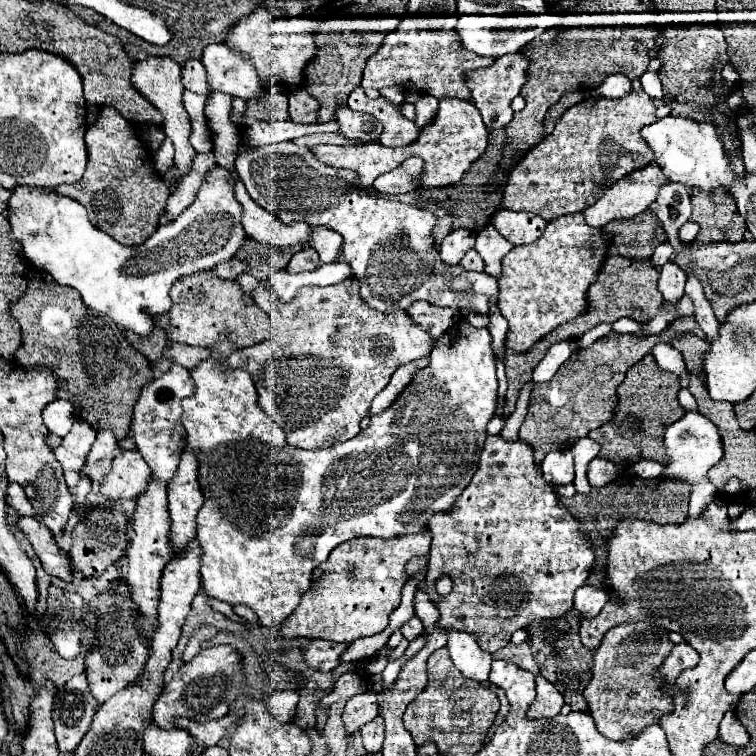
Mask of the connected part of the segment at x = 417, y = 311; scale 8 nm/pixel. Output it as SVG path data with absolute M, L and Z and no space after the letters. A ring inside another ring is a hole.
M414 302L408 308L408 316L420 324L434 338L440 338L448 328L460 320L460 312L454 308L440 308L428 302Z

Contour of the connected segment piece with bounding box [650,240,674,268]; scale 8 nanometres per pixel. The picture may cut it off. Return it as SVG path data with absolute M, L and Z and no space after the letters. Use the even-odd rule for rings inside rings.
M666 240L666 242L662 242L662 244L656 248L656 252L654 252L654 256L652 256L650 260L652 260L654 268L660 268L662 264L666 264L666 262L672 258L672 254L674 254L674 248L672 248L672 244Z

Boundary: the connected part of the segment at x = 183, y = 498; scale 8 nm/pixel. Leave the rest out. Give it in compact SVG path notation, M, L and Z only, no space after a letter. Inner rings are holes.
M184 448L176 476L168 486L168 510L170 510L170 540L174 552L186 548L188 540L196 536L196 514L204 504L204 496L198 484L198 452Z

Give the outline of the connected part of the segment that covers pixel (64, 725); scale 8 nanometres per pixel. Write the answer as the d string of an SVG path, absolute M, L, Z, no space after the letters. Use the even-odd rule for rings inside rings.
M86 674L72 676L56 694L54 698L54 726L56 726L56 740L62 752L74 750L82 736L88 732L94 712L98 712L98 702L90 696L90 686L86 684Z

